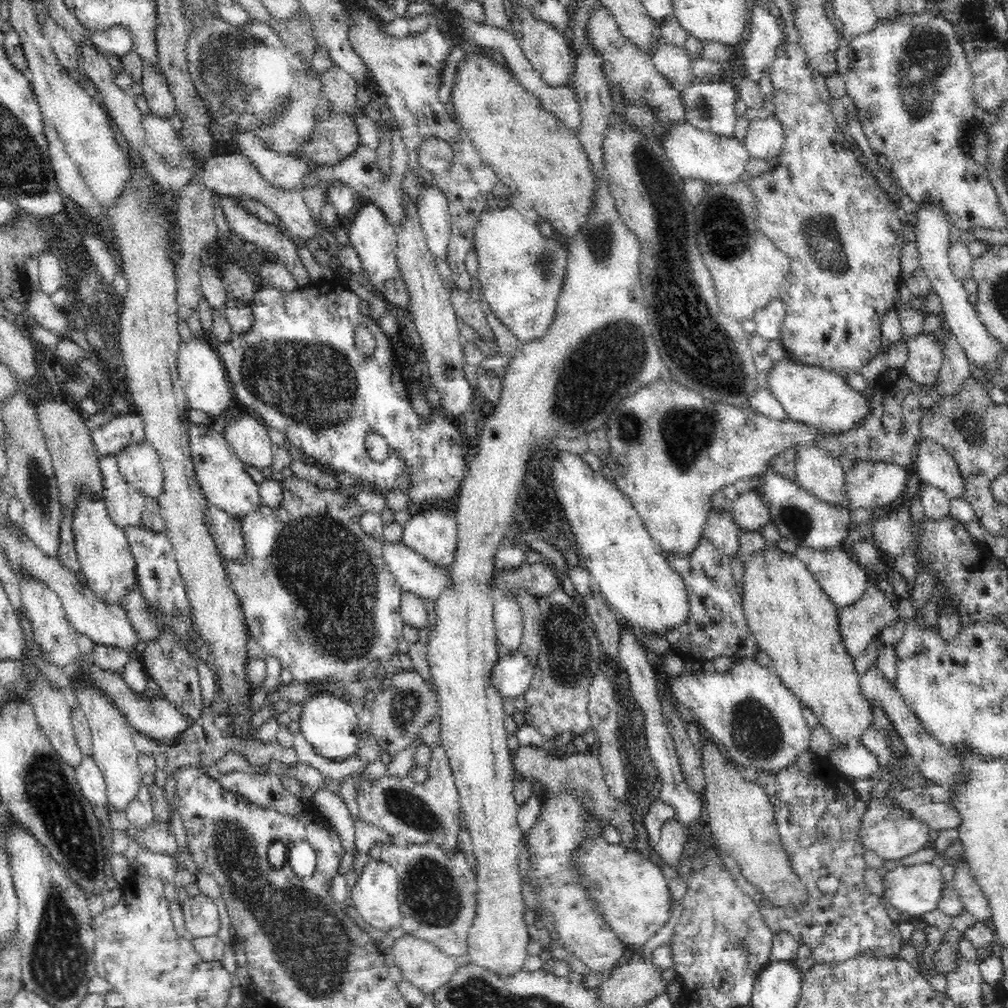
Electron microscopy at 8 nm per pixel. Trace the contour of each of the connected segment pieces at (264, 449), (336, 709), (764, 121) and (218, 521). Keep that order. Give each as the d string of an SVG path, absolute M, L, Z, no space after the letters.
M253 414L240 416L226 428L226 442L245 465L260 471L271 467L272 444L267 427Z
M320 692L303 705L299 724L303 736L313 746L316 754L328 760L342 761L359 752L362 740L358 727L359 716L341 695L334 692Z
M762 117L751 121L742 145L746 147L750 158L756 161L768 161L774 163L781 152L784 142L781 127L778 121L772 117Z
M207 505L204 508L204 523L208 533L212 535L216 548L223 558L230 560L242 560L244 558L244 541L242 541L241 520L230 517L228 513Z

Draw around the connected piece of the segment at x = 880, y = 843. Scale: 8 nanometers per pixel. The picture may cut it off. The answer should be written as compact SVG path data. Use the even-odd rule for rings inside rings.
M886 796L868 802L868 812L866 812L866 816L864 816L864 826L862 826L862 830L860 830L860 839L864 841L865 849L874 851L882 859L899 861L912 854L917 854L918 852L923 851L924 848L930 846L933 837L934 833L928 827L928 824L914 817L914 813L912 813L910 809L898 805L898 801L894 801L894 799L890 799Z

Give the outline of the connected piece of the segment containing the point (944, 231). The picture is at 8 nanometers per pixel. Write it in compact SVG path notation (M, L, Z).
M924 207L913 216L915 225L916 240L915 245L918 249L921 269L930 279L931 287L940 297L943 312L947 319L947 327L955 336L960 347L964 350L965 356L973 367L984 365L985 363L996 363L998 354L1007 352L1002 344L992 338L982 322L979 322L979 316L975 307L968 302L967 291L960 281L954 278L950 270L949 248L951 245L949 234L950 225L944 219L942 211L938 207Z

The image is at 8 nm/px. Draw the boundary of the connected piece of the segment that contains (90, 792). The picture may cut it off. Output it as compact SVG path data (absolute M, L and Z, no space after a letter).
M90 756L82 759L82 764L75 770L81 791L93 805L107 804L107 786L97 762Z

